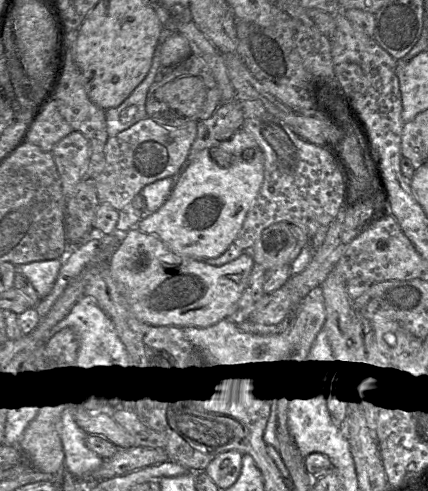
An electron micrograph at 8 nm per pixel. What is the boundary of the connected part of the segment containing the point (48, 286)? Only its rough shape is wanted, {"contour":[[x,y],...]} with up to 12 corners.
{"contour":[[63,259],[16,265],[43,299],[51,292]]}

